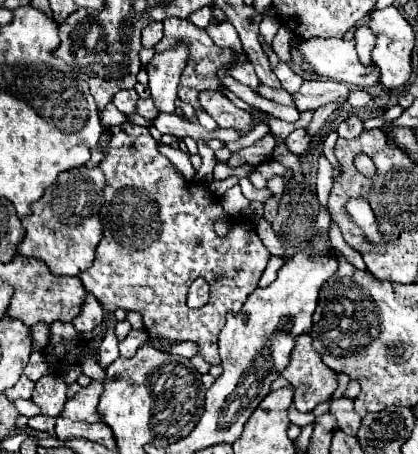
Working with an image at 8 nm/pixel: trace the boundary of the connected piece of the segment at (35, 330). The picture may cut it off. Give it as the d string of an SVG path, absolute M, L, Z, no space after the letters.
M34 324L30 334L32 334L32 352L42 350L48 342L48 326L46 324Z

